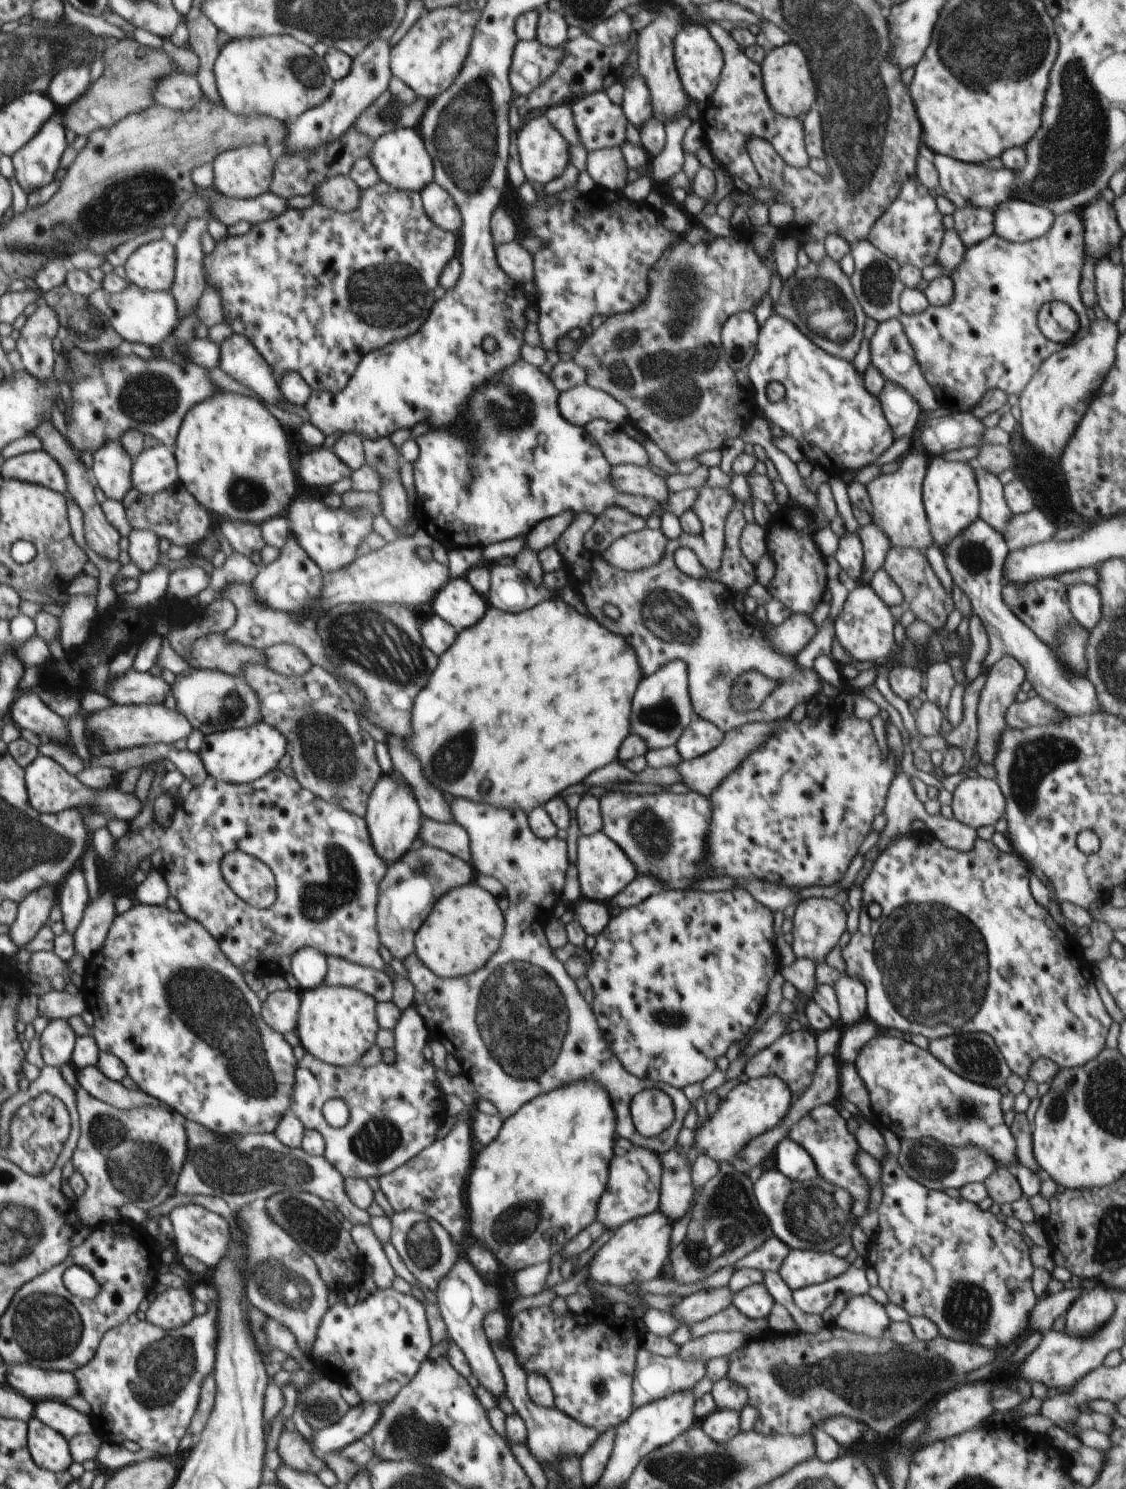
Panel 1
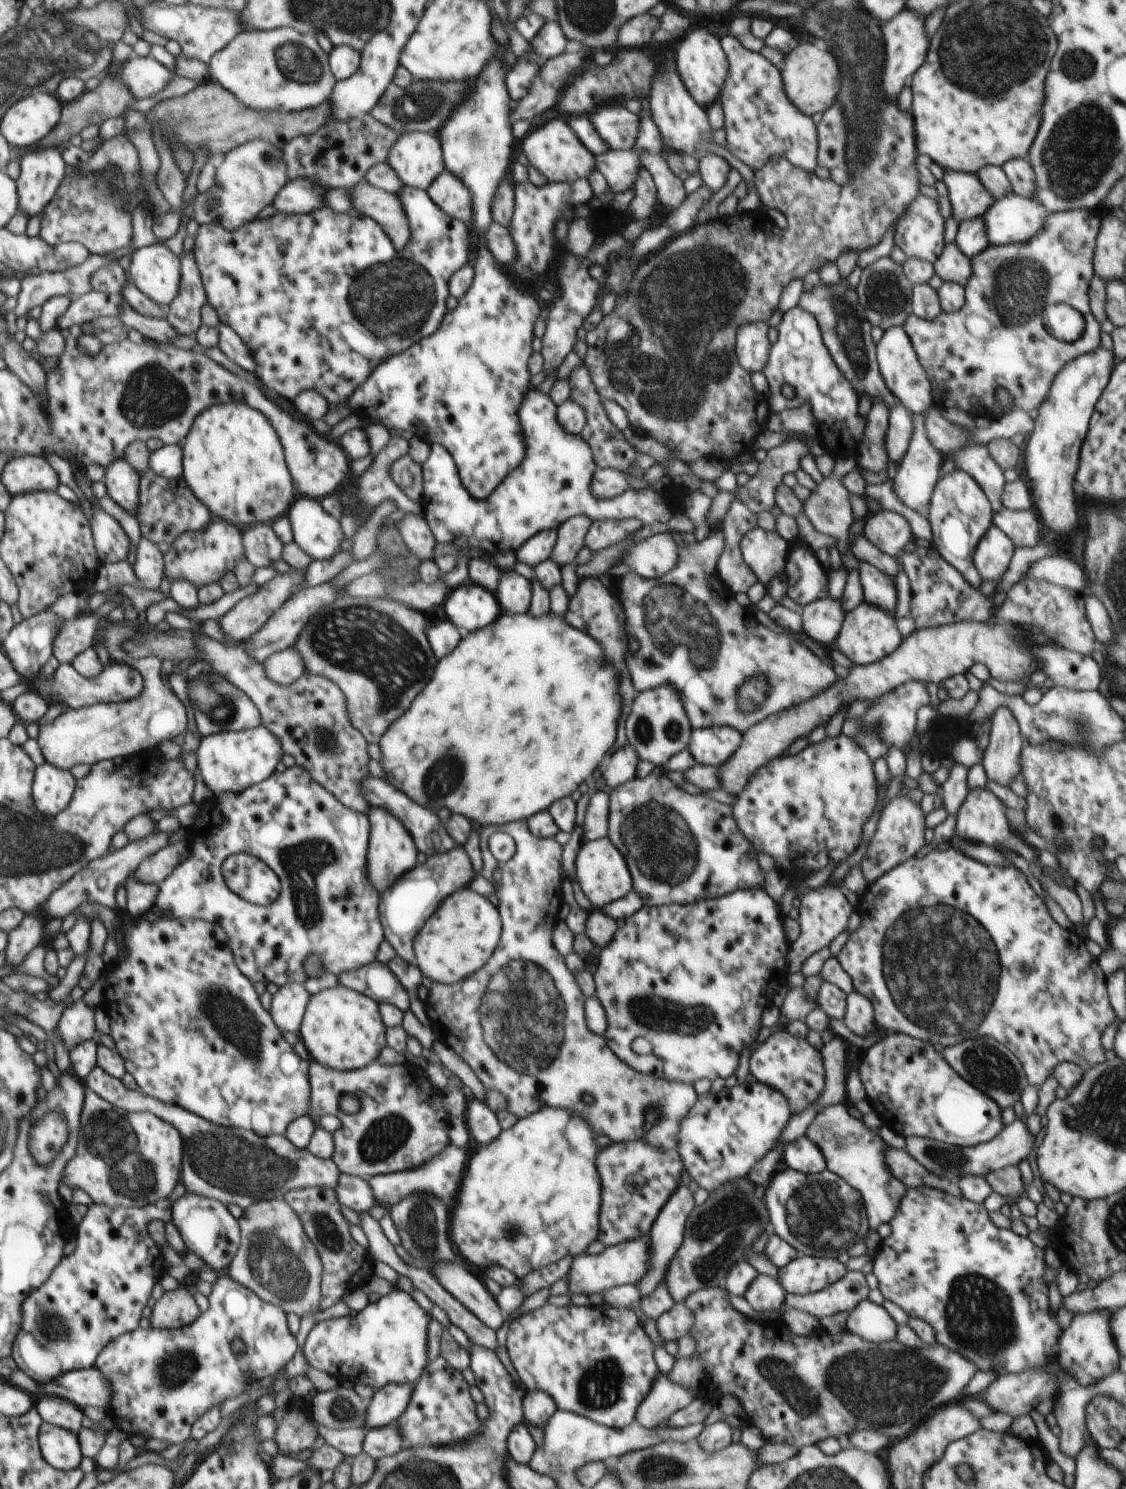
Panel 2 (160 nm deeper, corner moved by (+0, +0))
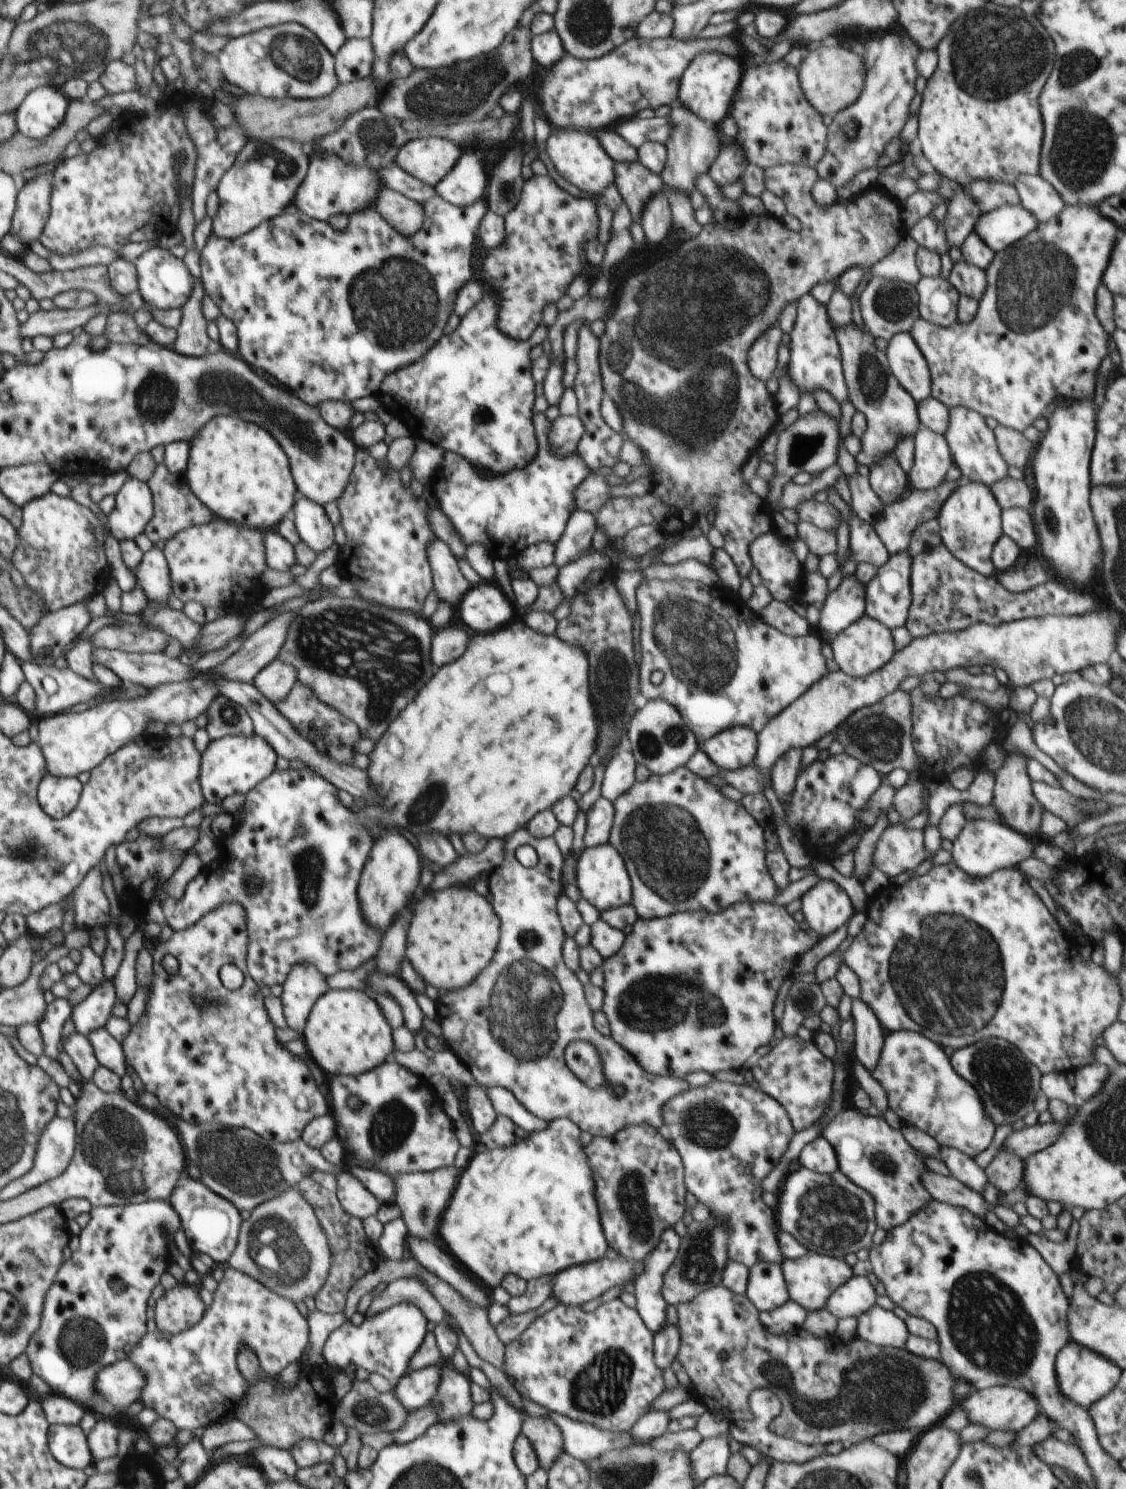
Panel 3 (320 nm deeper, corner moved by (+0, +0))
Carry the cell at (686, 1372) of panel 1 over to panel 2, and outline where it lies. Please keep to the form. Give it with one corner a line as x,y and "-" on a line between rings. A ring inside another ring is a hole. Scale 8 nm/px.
658,1372
658,1378
652,1382
650,1392
646,1399
636,1410
635,1419
646,1429
657,1428
662,1423
668,1422
670,1416
692,1403
694,1396
690,1390
674,1384
668,1373

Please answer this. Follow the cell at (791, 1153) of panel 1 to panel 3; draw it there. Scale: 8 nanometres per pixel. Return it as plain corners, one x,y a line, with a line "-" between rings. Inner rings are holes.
824,1136
815,1138
806,1144
798,1156
800,1166
819,1172
820,1174
830,1174
838,1171
838,1160
832,1144
824,1140

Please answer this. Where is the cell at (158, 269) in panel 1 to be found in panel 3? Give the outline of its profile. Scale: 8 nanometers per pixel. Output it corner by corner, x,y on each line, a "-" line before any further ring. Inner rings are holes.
154,247
144,252
134,262
138,276
138,290
144,303
161,310
180,309
190,298
196,279
189,272
183,260
176,258
172,251

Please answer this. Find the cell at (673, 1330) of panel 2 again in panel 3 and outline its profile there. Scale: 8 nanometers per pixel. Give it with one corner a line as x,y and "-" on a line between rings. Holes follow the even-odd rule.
664,1324
660,1332
653,1334
654,1362
660,1370
664,1371
668,1366
676,1366
682,1338
676,1324

